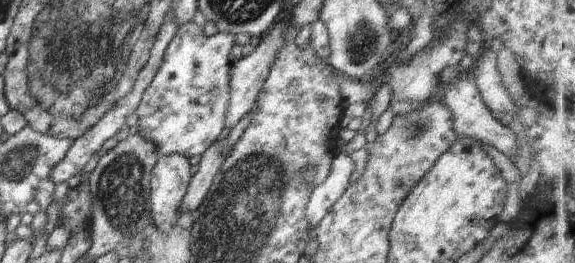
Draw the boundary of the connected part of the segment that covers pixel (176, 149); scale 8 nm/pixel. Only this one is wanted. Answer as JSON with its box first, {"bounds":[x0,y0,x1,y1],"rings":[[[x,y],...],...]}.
{"bounds":[135,21,237,156],"rings":[[[194,21],[178,26],[159,70],[135,110],[139,133],[153,141],[163,155],[201,156],[221,136],[230,101],[229,52],[237,36],[219,31],[206,37]]]}

